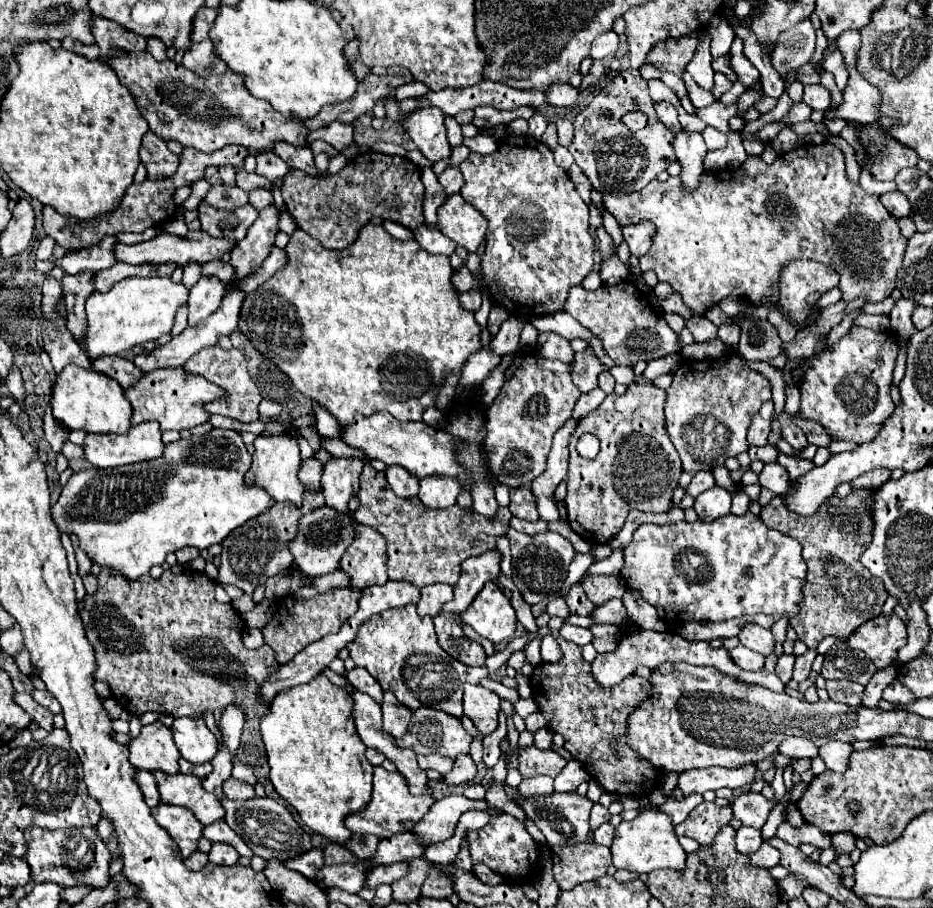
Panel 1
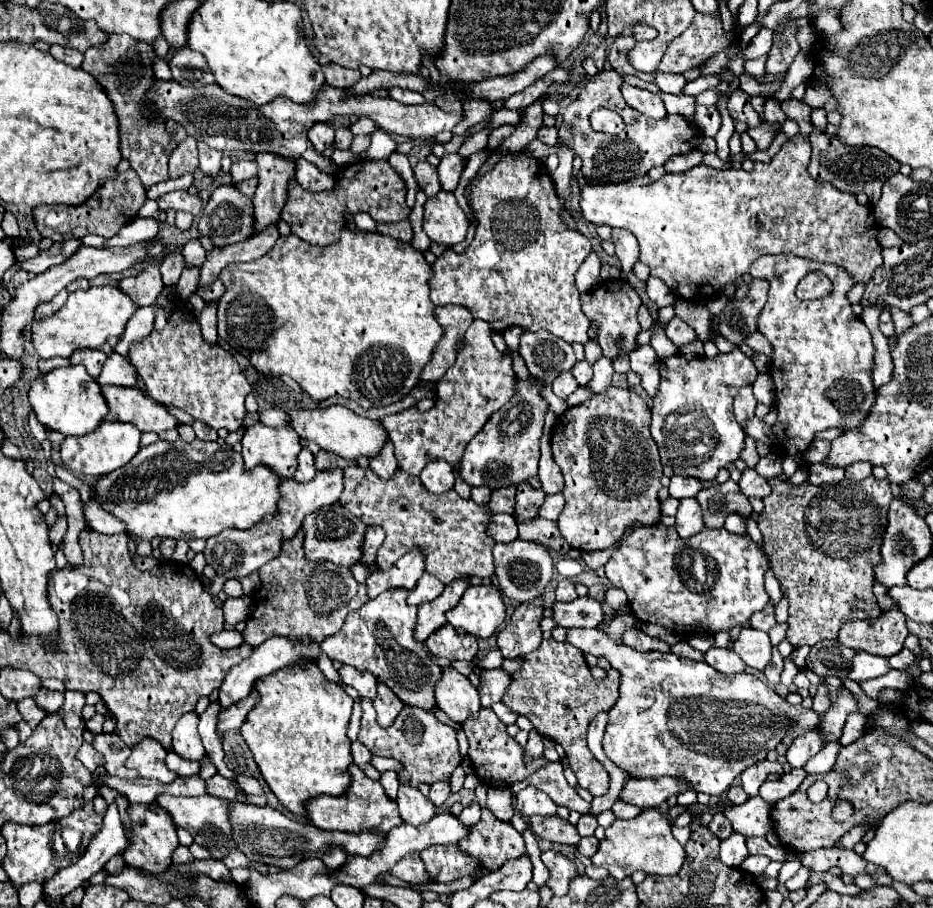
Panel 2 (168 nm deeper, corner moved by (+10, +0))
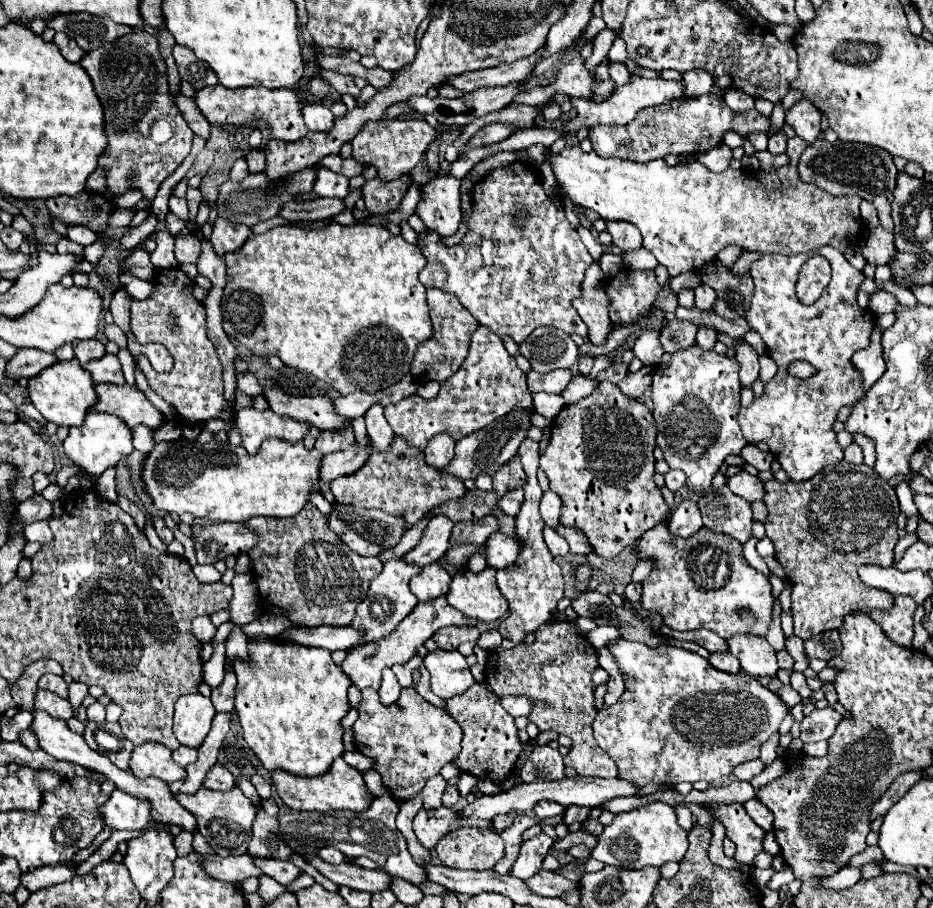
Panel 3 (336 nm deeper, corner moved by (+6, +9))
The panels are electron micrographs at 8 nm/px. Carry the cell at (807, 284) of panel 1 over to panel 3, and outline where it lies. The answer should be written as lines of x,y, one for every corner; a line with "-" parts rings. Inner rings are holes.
822,246
816,248
814,254
820,254
830,262
832,280
812,306
802,306
794,292
798,270
810,254
764,254
750,268
754,294
746,322
762,336
768,356
778,364
778,372
764,386
764,392
754,396
748,408
740,408
738,424
748,442
766,442
770,446
770,452
776,456
790,482
806,482
824,466
843,460
843,450
836,442
832,424
842,406
852,406
864,398
860,374
852,368
850,358
856,350
870,344
870,334
876,324
874,314
856,304
856,292
864,274
850,266
836,248
-
794,360
810,362
818,374
808,380
790,376
786,370

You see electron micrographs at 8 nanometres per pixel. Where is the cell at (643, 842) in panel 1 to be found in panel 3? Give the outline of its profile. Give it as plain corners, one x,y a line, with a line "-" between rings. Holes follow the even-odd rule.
650,802
646,806
634,808
614,816
614,822
604,828
598,836
598,846
592,856
604,864
618,868
644,868
644,866
662,866
666,862
680,862
688,850
688,832
678,826
676,812
664,802

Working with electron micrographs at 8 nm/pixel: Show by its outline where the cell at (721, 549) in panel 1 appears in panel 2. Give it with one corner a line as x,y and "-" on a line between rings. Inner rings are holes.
664,523
636,529
604,565
610,585
626,591
630,609
640,621
662,625
670,631
676,631
678,635
696,631
718,633
724,629
742,627
754,611
764,609
770,601
764,589
764,573
768,569
770,559
766,557
762,547
754,543
748,535
736,535
726,531
724,527
704,527
698,535
682,539
678,537
678,531
674,527
666,527

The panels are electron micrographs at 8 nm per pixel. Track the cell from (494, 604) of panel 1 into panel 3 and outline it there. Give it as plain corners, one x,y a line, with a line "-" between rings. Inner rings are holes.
486,566
482,572
470,572
468,568
464,572
458,572
454,578
452,578
452,584
450,584
450,594
446,596
448,598
448,604
456,610
460,610
462,614
466,616
472,616
472,618
478,618
482,622
494,622
494,620
500,620
506,612
508,612
508,602
506,598
502,596
502,592
498,590
498,584
496,584
496,578
494,578
496,570

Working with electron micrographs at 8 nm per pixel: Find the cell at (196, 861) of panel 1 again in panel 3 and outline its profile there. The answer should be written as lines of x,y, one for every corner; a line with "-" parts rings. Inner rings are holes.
180,832
178,836
174,836
174,848
178,852
178,856
186,856
192,852
192,834
190,832

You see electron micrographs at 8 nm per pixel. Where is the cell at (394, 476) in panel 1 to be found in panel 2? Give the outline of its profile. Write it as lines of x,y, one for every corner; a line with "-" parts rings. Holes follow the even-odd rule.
390,443
384,445
384,449
380,451
378,457
374,457
374,461
370,461
370,469
378,477
382,477
384,481
394,475
394,471
398,469
398,463
396,463
396,457
394,457
394,447

